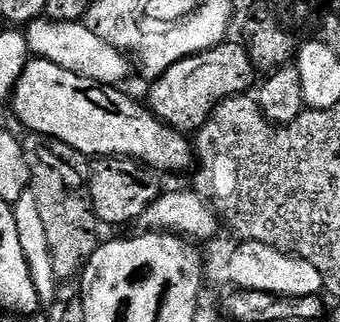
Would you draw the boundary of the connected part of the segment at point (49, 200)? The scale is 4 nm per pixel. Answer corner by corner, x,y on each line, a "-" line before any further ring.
27,133
21,139
24,160
30,173
29,189
48,235
48,252
52,252
52,268
60,280
79,273
100,245
100,223
90,208
88,193
88,158
68,144
43,134

